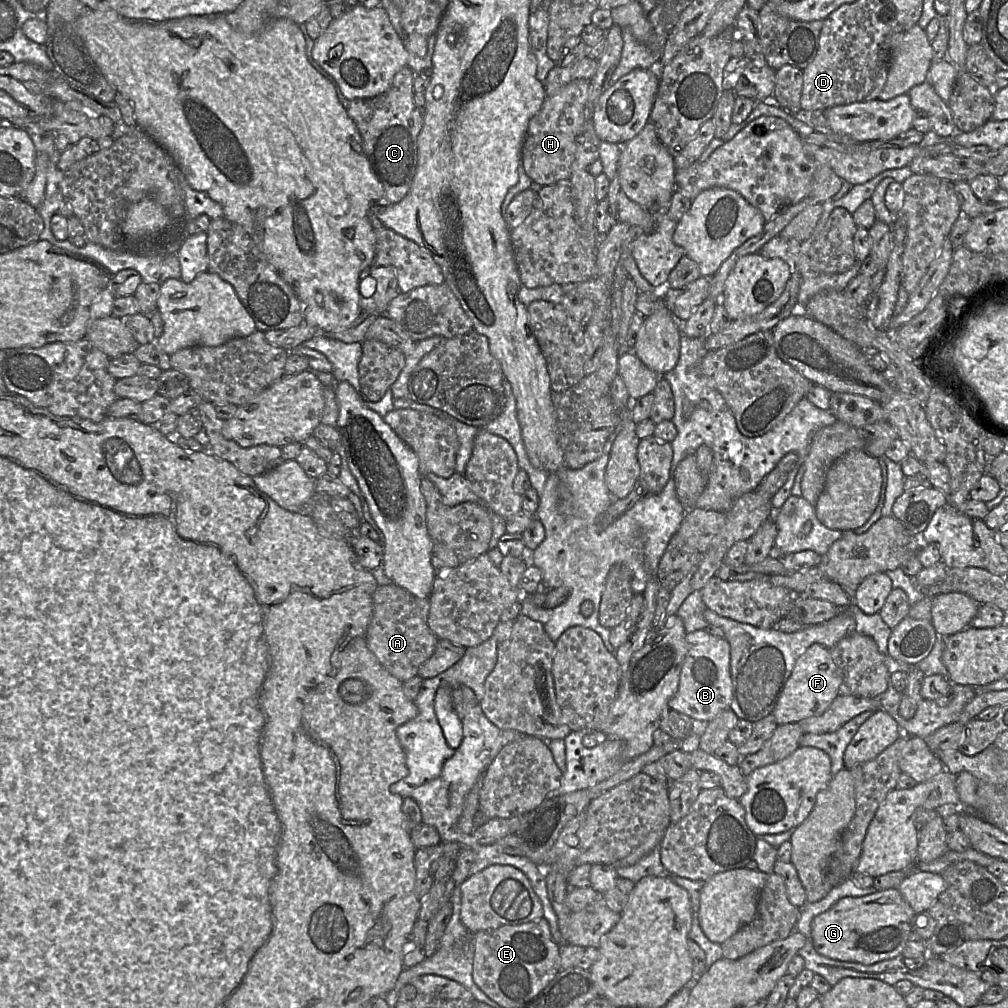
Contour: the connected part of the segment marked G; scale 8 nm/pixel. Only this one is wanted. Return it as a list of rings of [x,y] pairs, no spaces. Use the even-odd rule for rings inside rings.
[[[897,888],[862,897],[844,897],[812,920],[815,950],[828,958],[872,965],[902,956],[916,913]]]

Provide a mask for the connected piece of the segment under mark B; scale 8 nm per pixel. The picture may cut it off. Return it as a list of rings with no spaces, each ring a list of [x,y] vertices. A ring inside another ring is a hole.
[[[704,629],[686,634],[686,655],[676,693],[668,701],[670,710],[685,714],[697,722],[708,723],[730,708],[732,680],[730,645],[725,638],[708,634]]]

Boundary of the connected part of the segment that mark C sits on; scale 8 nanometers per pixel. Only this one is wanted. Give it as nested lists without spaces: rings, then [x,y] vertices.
[[[403,67],[384,93],[349,102],[347,112],[357,125],[373,174],[383,186],[383,195],[376,205],[388,206],[401,201],[409,192],[418,163],[418,135],[422,130],[423,112],[415,105],[413,83],[415,72]]]

